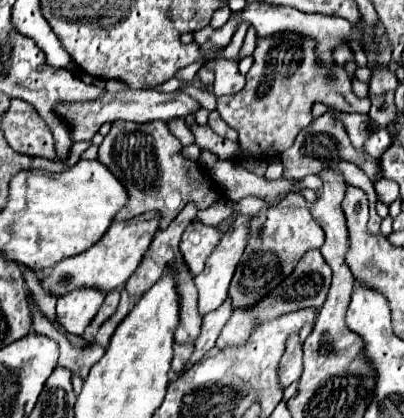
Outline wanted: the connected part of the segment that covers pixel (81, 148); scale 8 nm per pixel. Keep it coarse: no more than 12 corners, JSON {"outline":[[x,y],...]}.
{"outline":[[91,141],[74,143],[66,160],[75,165]]}

